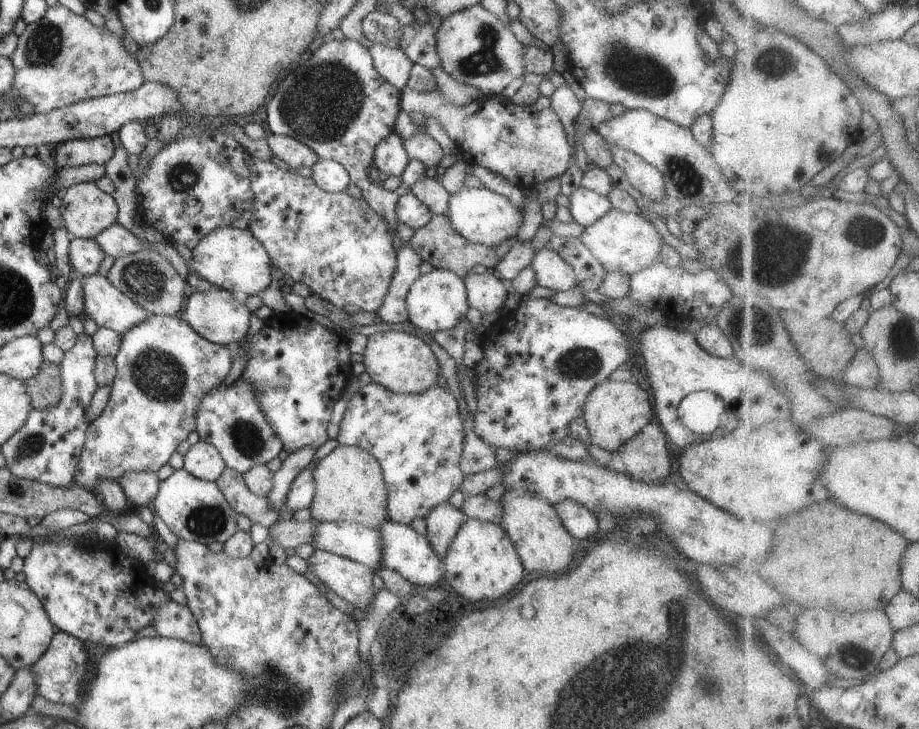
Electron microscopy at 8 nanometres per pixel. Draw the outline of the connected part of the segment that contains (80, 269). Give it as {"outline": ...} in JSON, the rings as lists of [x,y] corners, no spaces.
{"outline":[[[73,237],[70,241],[69,258],[73,270],[78,274],[96,275],[105,257],[105,252],[94,239]]]}

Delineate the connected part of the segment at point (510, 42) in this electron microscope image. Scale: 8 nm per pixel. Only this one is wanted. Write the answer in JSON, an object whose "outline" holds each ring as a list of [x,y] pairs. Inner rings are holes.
{"outline":[[[479,4],[459,10],[442,21],[436,32],[436,52],[442,68],[456,82],[472,86],[486,96],[502,95],[512,80],[526,74],[523,44],[516,40],[508,24]]]}

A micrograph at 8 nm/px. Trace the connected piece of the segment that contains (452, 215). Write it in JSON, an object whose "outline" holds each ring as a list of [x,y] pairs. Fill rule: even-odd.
{"outline":[[[462,187],[456,194],[451,194],[448,201],[448,218],[452,228],[468,242],[478,243],[496,250],[498,244],[516,239],[523,224],[524,214],[512,205],[510,199],[484,188]]]}

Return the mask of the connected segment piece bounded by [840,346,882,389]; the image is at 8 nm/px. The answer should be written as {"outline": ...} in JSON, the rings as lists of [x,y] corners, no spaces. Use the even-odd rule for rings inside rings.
{"outline":[[[866,346],[860,349],[856,354],[856,360],[840,380],[846,380],[848,384],[862,388],[878,389],[882,384],[882,374],[873,352]]]}

